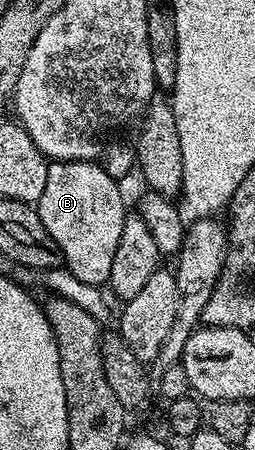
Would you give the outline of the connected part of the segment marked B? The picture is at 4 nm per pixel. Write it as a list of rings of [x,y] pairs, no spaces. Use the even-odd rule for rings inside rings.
[[[52,161],[46,173],[46,189],[42,189],[42,197],[34,204],[42,225],[46,225],[46,233],[58,245],[63,266],[78,281],[86,281],[86,285],[100,287],[108,283],[110,265],[114,265],[114,253],[126,218],[120,187],[99,162]]]

